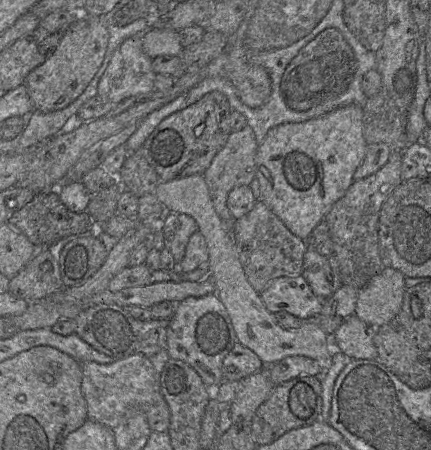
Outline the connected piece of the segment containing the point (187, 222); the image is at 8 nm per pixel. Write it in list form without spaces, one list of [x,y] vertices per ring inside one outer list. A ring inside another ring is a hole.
[[[166,212],[163,217],[164,246],[174,257],[176,266],[185,256],[190,237],[198,231],[196,221],[189,215]]]

